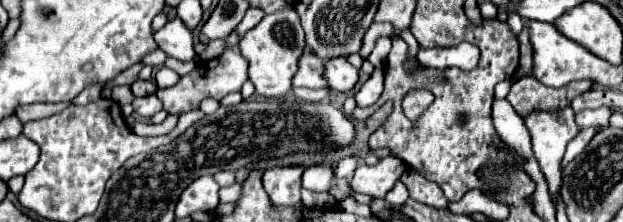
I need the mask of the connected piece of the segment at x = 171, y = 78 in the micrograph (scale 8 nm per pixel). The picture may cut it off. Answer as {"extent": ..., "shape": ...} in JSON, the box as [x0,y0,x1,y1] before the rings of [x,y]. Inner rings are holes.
{"extent":[155,67,179,89],"shape":[[[161,67],[161,69],[157,71],[157,75],[155,75],[155,81],[157,81],[157,87],[161,89],[161,87],[169,87],[169,85],[177,83],[177,81],[179,81],[179,75],[177,75],[173,69]]]}

